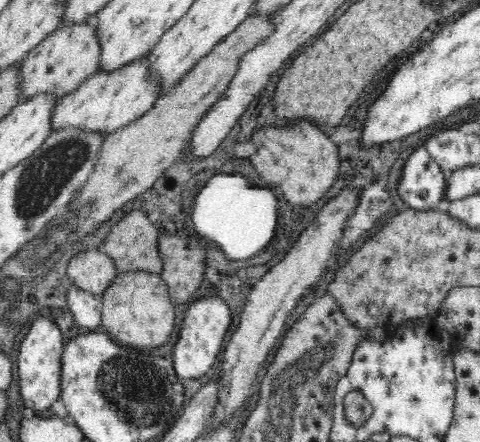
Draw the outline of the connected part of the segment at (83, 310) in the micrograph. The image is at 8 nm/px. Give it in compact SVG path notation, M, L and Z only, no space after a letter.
M72 284L67 290L66 303L79 326L85 328L101 326L101 308L103 308L101 296L91 294Z

